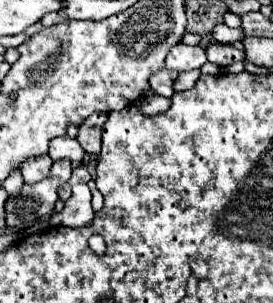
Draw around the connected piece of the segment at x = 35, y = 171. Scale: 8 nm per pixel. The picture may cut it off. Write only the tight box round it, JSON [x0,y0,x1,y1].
[21,156,51,184]

